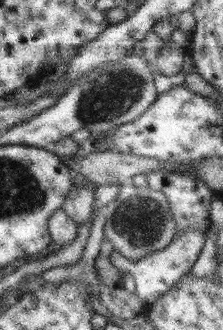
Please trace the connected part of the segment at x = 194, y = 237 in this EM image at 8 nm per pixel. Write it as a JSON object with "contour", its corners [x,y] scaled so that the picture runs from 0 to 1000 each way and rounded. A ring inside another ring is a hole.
{"contour":[[[843,697],[821,715],[780,724],[740,755],[691,770],[668,770],[623,788],[574,788],[552,776],[516,776],[507,785],[516,809],[538,821],[570,824],[596,836],[614,879],[605,891],[637,918],[641,942],[713,900],[767,876],[812,836],[857,818],[874,791],[901,767],[919,736],[915,697]]]}

